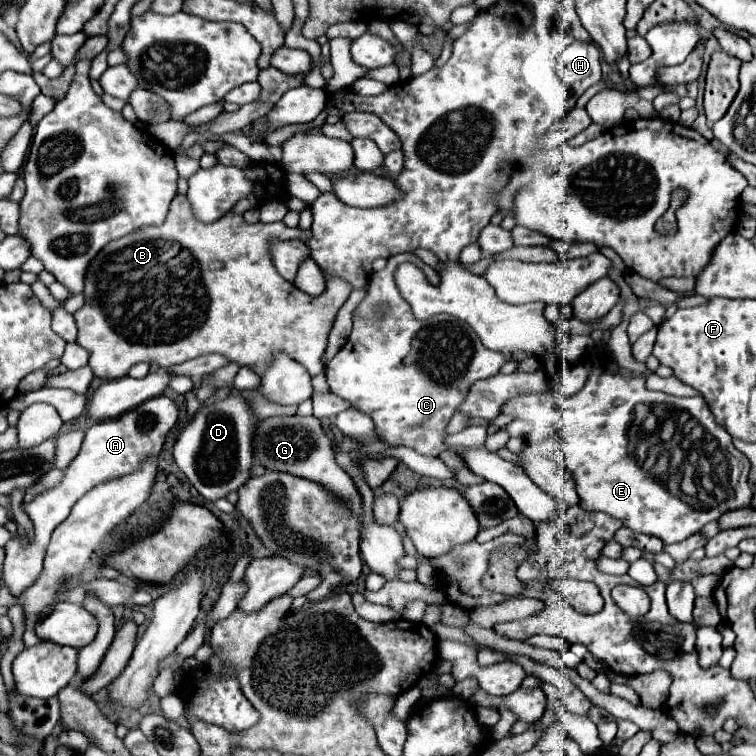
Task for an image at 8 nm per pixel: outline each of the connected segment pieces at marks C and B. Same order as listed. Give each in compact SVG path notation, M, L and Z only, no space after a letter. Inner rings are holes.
M403 253L389 257L387 267L373 273L373 289L369 283L369 295L353 313L353 331L339 353L327 363L325 375L335 395L351 401L355 409L373 419L375 429L385 443L405 445L421 455L437 457L445 449L445 425L453 417L457 405L465 399L469 385L477 379L497 375L507 363L507 355L489 351L473 329L455 317L435 315L427 321L417 321L393 279L397 265L407 261L421 267L429 283L439 283L437 271L415 255ZM383 307L385 311L379 315L379 309ZM407 355L407 361L415 363L415 367L405 367L403 359Z
M177 195L165 223L159 227L141 227L117 241L111 241L91 261L83 291L85 305L75 313L79 329L77 343L89 351L89 367L101 379L117 379L125 377L129 369L141 361L171 367L201 355L219 353L261 375L273 363L273 357L283 353L301 363L311 377L325 373L323 355L327 349L327 335L337 311L347 301L353 287L345 279L325 273L326 290L319 297L311 297L299 291L293 283L281 279L269 257L271 239L307 241L309 237L311 231L289 229L283 221L271 225L249 225L243 221L243 215L233 213L205 225L193 217L187 197Z

